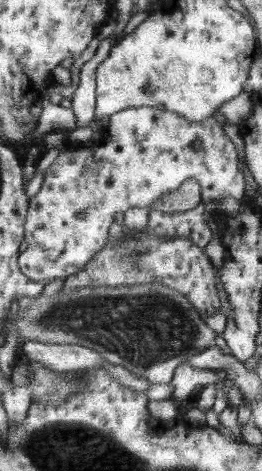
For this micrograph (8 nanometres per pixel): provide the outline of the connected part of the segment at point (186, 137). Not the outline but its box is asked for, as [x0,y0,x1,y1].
[19,106,246,285]

